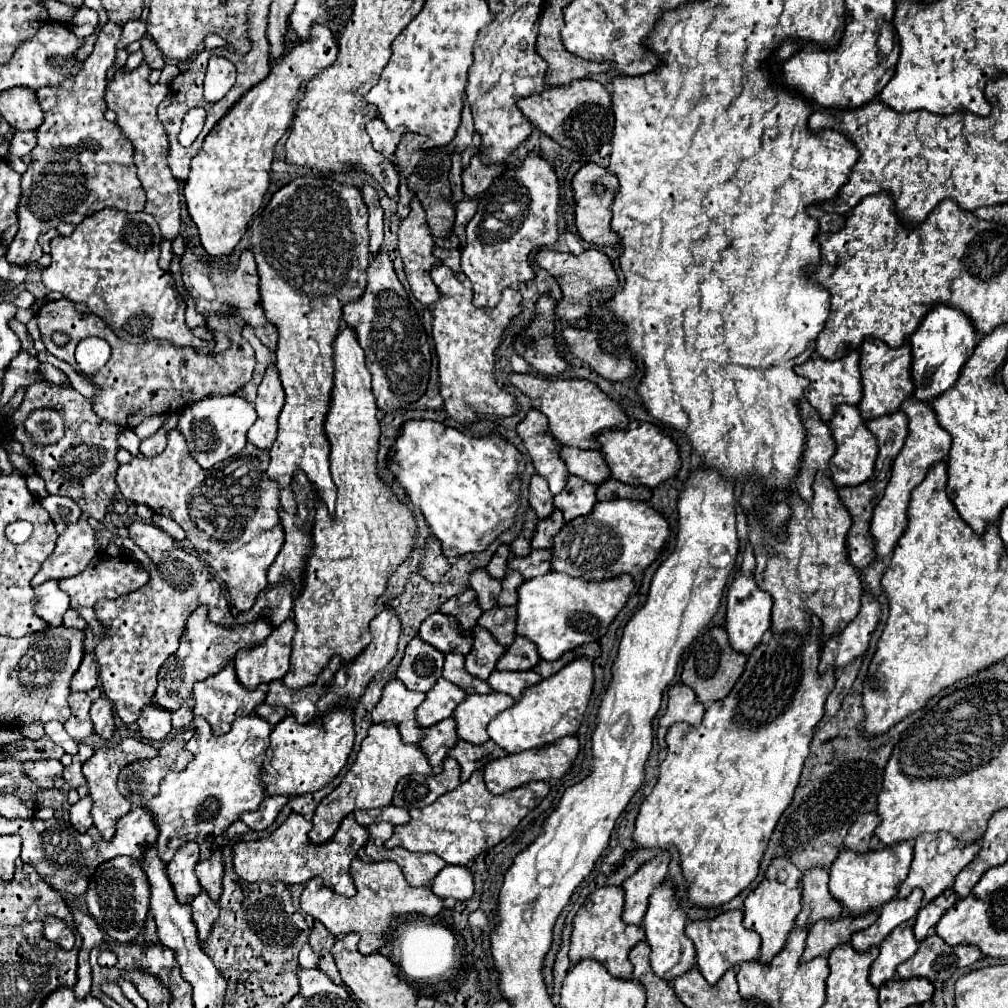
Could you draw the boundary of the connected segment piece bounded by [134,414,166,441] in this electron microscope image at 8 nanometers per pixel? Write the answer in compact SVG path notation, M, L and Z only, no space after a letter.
M155 415L146 420L144 420L139 426L134 429L134 432L142 441L150 436L152 436L163 424L166 415Z

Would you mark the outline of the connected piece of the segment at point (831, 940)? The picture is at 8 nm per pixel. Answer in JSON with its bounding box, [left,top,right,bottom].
[800,911,878,963]

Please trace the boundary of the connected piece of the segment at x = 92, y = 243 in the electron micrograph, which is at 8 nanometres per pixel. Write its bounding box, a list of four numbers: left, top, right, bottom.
[42,209,208,347]

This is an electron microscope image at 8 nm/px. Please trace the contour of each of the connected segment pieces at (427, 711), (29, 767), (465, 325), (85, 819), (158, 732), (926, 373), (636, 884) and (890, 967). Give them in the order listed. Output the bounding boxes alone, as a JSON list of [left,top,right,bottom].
[[416,677,466,727],[24,759,64,789],[430,265,520,423],[70,795,92,831],[138,701,172,741],[910,305,976,403],[622,853,670,925],[870,923,918,989]]

